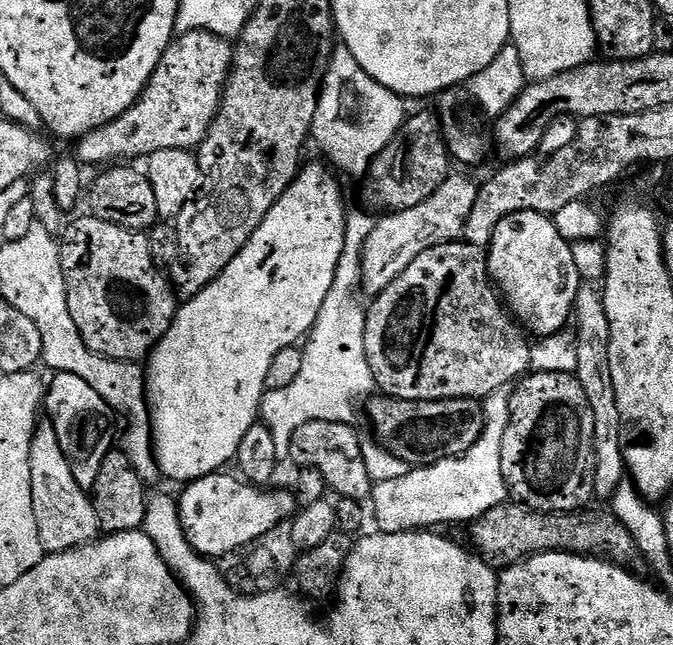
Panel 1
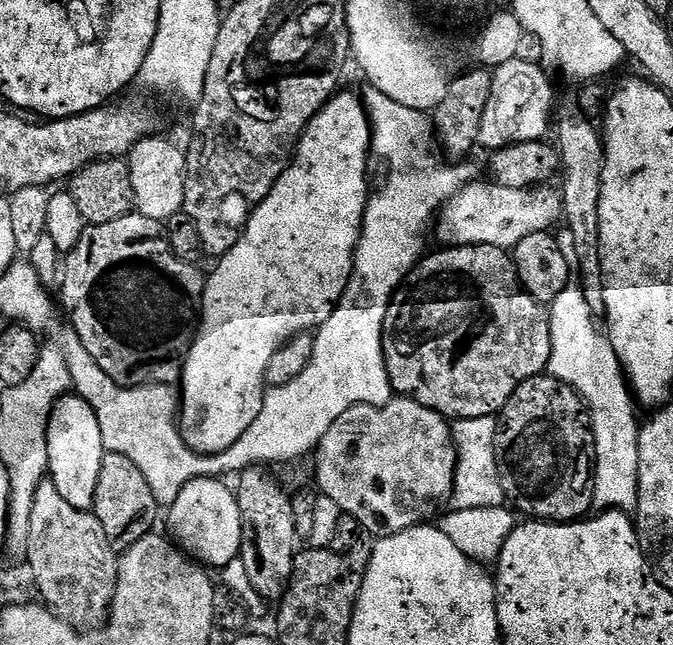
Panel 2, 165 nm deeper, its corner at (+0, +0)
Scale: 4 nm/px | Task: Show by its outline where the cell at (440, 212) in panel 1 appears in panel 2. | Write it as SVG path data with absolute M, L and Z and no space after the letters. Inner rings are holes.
M473 182L467 184L458 194L454 194L444 204L438 213L438 219L434 224L434 236L444 246L459 246L461 244L489 244L505 250L514 250L522 238L530 238L530 234L548 232L557 223L561 223L564 214L564 198L559 191L552 186L537 186L531 188L507 188L491 182L479 184Z

